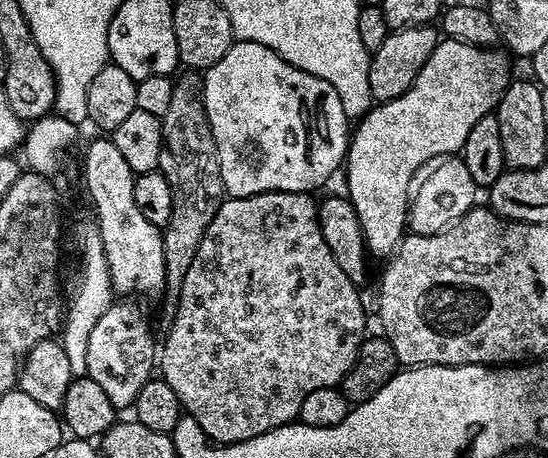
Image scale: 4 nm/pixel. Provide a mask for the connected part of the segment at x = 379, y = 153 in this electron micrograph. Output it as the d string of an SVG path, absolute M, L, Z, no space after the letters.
M446 38L439 41L432 56L428 56L424 68L420 68L408 92L396 96L390 102L371 105L370 111L357 119L355 126L358 127L355 130L353 127L349 135L344 159L345 193L356 208L356 216L366 237L366 249L375 259L389 259L407 233L408 195L416 171L425 162L432 160L432 156L458 154L464 140L468 140L468 132L472 132L472 124L476 124L480 116L491 113L497 107L502 93L512 81L509 60L511 61L501 49L473 46L455 38Z

